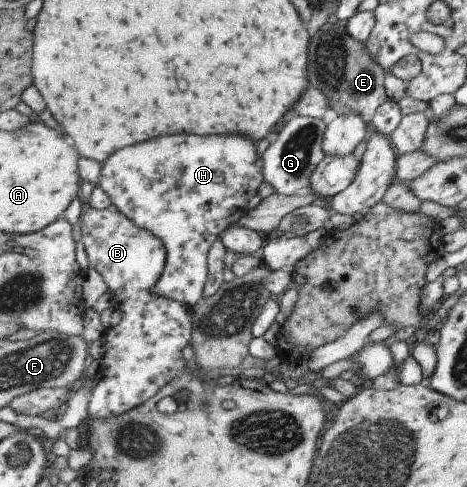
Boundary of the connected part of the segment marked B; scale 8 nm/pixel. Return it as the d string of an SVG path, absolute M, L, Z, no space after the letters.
M114 204L109 209L95 209L90 206L82 210L80 216L82 240L90 266L103 276L108 290L111 292L113 307L122 313L122 320L115 327L107 328L107 336L99 341L105 346L105 353L99 360L101 366L96 372L97 386L92 392L87 412L91 419L109 421L110 418L124 416L127 412L138 408L155 397L167 384L177 376L186 372L187 362L183 358L183 350L190 344L194 330L192 314L188 306L177 300L159 295L156 287L166 271L166 247L162 240L150 231L127 219Z

